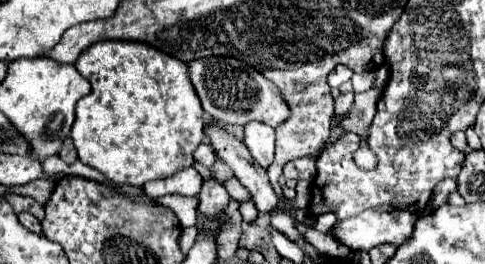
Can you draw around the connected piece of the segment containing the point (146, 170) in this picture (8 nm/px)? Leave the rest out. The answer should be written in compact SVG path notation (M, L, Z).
M104 40L104 42L96 42L92 44L88 50L84 50L80 54L80 58L76 60L76 68L78 72L92 84L92 92L84 98L78 100L76 104L76 120L72 124L72 142L78 150L78 160L100 170L106 178L118 182L118 184L132 184L132 186L144 186L144 182L150 182L150 180L158 180L158 178L168 178L188 166L192 166L192 152L198 148L198 144L204 140L204 110L200 106L200 100L196 96L196 90L190 82L190 76L188 76L188 64L186 62L180 62L178 58L172 58L172 56L166 56L162 54L160 50L156 50L154 46L146 46L144 42L124 42L124 40Z

